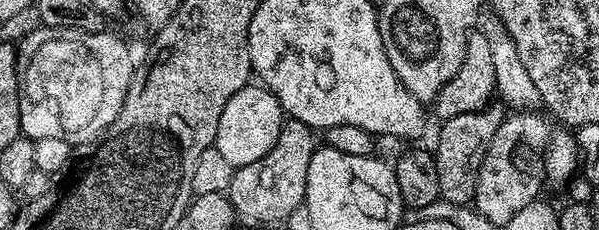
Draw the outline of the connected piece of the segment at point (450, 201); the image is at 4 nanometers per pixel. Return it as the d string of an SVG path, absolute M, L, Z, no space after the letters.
M490 104L483 110L467 112L459 116L444 119L441 131L437 134L437 150L432 151L435 160L435 172L439 172L440 201L450 206L469 206L475 196L475 184L479 184L479 168L483 168L483 156L493 139L493 133L501 127L507 117L504 105Z

